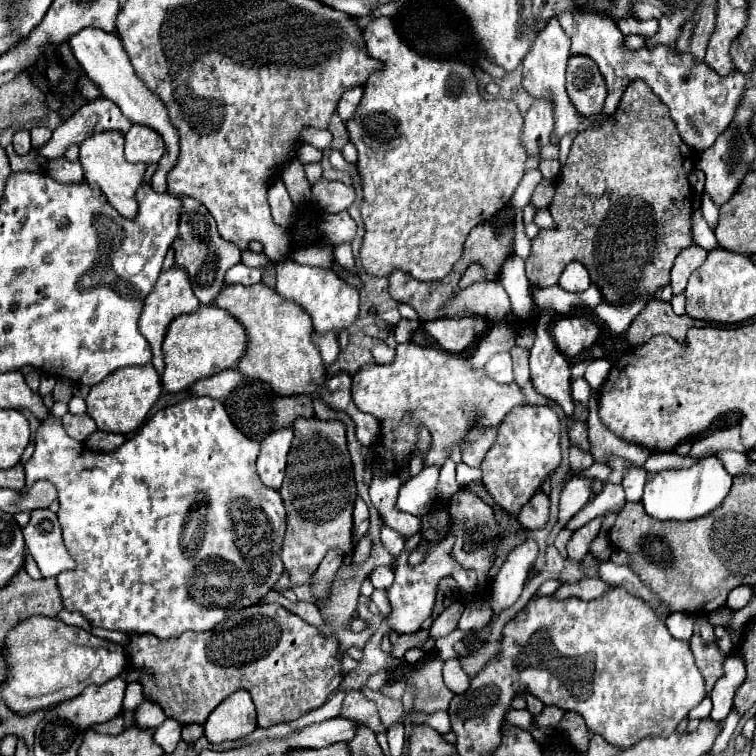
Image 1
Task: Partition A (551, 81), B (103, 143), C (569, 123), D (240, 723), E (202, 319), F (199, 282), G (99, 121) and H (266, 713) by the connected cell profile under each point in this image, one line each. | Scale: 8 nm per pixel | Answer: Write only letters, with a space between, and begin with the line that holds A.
A C
B
D
E
F
G
H

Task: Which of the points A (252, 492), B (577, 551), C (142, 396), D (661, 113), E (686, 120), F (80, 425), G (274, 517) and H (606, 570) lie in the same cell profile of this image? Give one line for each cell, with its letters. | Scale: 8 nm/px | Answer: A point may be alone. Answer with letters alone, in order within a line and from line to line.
A G
B
C
D
E
F
H

